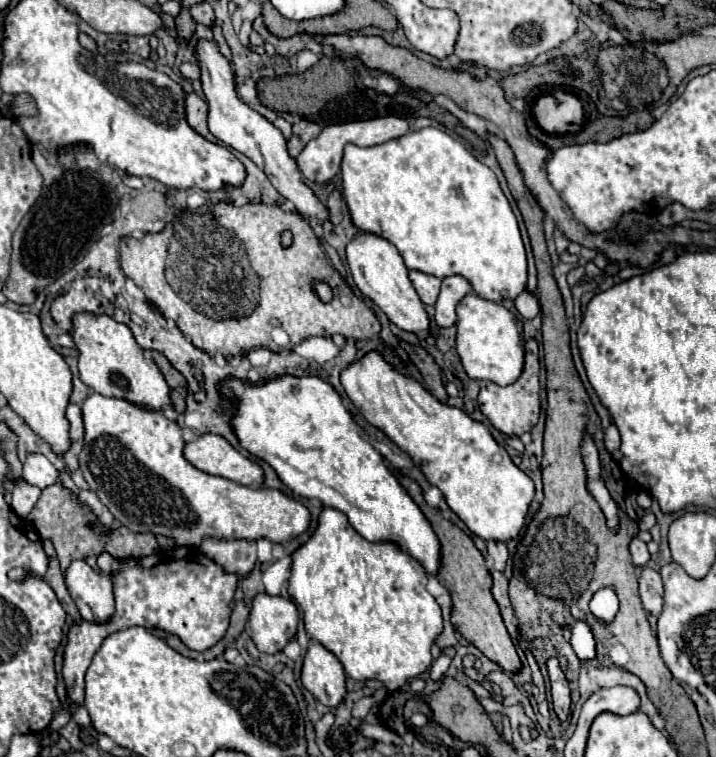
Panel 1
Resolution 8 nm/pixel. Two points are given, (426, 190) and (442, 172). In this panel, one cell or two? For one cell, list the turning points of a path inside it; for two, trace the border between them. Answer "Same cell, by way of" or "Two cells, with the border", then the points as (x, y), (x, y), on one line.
Same cell, by way of (442, 191)

